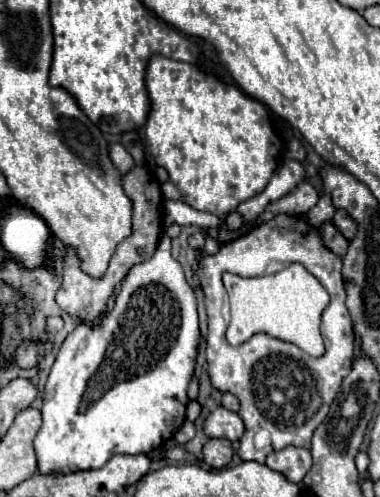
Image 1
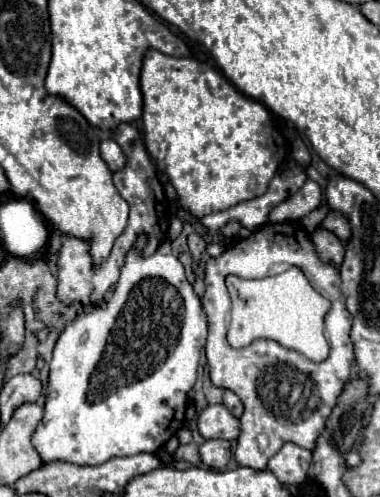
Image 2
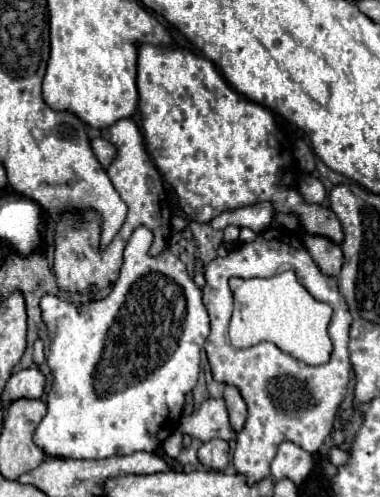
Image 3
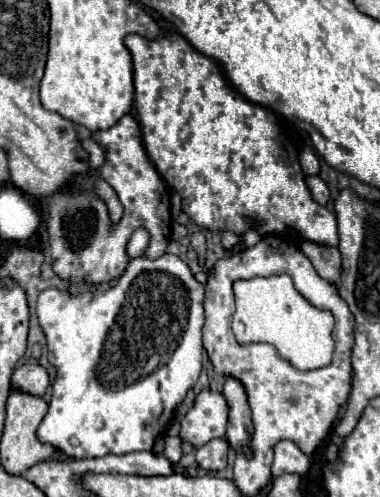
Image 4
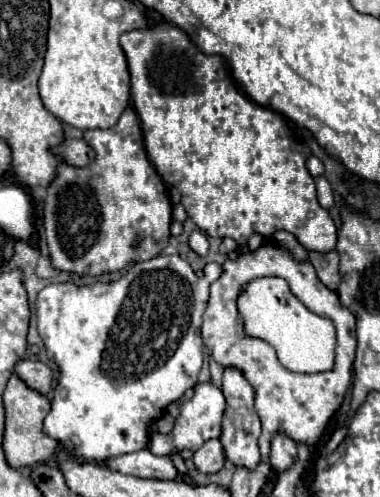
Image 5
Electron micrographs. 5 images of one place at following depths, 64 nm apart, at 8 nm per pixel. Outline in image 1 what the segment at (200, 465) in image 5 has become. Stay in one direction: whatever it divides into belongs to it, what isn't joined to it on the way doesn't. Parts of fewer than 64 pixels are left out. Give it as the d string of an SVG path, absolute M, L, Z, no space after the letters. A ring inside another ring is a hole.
M212 438L212 440L208 440L204 444L202 454L204 454L204 462L210 468L224 468L224 466L230 464L234 450L232 450L230 440L226 440L226 438Z

